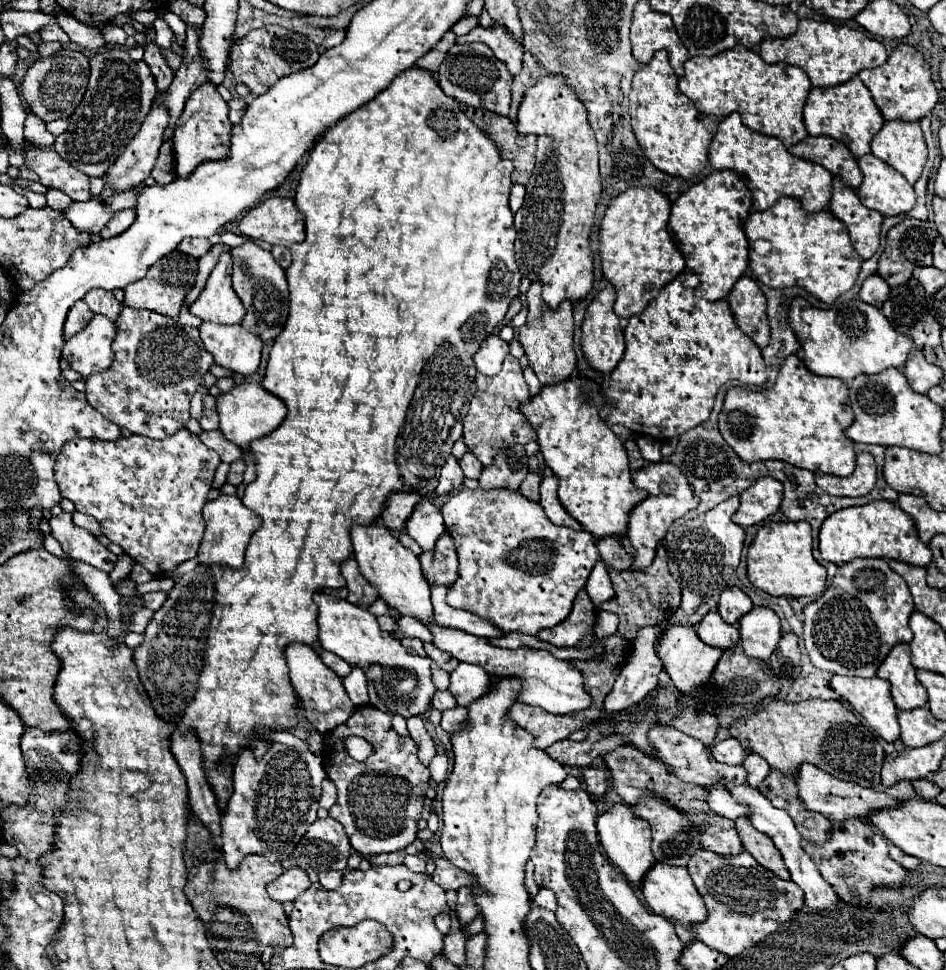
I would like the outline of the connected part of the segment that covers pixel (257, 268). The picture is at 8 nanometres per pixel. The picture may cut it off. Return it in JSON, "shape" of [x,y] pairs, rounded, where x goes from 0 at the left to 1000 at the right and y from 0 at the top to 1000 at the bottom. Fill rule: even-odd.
{"shape":[[[258,251],[254,255],[247,255],[245,269],[247,269],[247,279],[245,279],[247,300],[252,302],[254,310],[260,316],[260,327],[256,331],[256,337],[273,345],[277,354],[285,354],[294,347],[304,329],[304,292],[300,277],[290,269],[283,257],[277,257],[271,251]]]}

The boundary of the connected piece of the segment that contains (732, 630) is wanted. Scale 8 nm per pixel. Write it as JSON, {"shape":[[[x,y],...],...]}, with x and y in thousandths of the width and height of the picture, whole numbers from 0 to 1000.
{"shape":[[[751,630],[744,634],[744,638],[736,644],[736,653],[744,663],[759,669],[770,669],[782,661],[780,648],[763,640],[763,636],[757,630]]]}

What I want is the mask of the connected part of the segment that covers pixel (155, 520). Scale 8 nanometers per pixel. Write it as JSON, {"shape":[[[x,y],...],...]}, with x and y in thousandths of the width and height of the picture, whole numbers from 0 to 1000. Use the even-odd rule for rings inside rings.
{"shape":[[[192,440],[186,444],[186,448],[180,448],[173,455],[156,453],[150,448],[127,451],[123,455],[78,453],[76,457],[68,459],[68,465],[59,473],[59,496],[66,512],[72,512],[80,521],[80,527],[97,531],[108,541],[108,549],[118,560],[127,562],[131,570],[152,582],[159,591],[171,595],[182,591],[188,580],[207,574],[218,543],[214,535],[214,523],[220,516],[226,486],[230,479],[230,467],[220,463],[207,446]],[[116,496],[123,496],[123,502],[114,502]]]}

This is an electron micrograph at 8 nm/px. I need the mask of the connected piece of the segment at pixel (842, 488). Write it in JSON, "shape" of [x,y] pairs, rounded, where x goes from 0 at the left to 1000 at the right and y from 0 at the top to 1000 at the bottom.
{"shape":[[[909,467],[905,473],[905,486],[899,492],[863,490],[863,500],[877,510],[886,512],[911,512],[926,500],[926,477],[920,467]]]}

